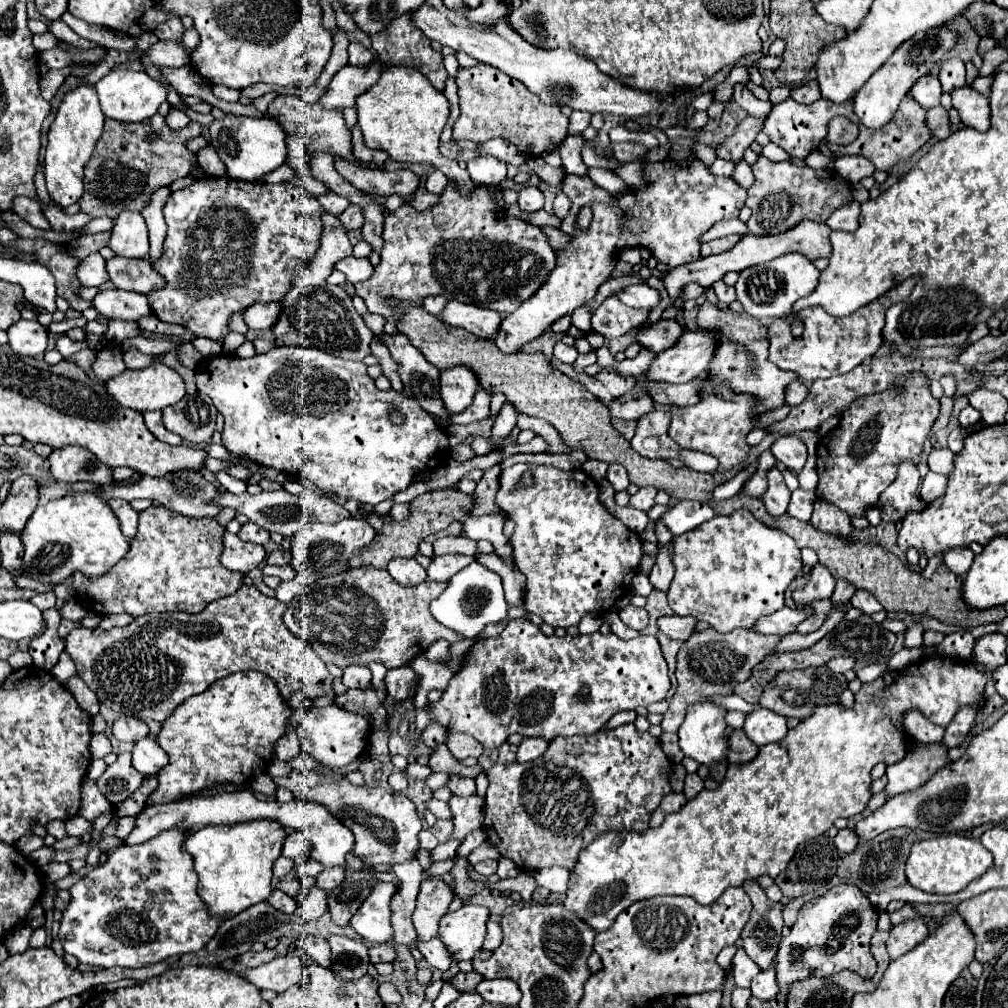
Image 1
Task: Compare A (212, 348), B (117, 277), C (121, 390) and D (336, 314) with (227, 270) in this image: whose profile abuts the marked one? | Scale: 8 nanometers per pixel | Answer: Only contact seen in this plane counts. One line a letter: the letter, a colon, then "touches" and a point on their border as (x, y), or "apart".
A: touches (209, 338)
B: touches (161, 275)
C: apart
D: touches (309, 260)

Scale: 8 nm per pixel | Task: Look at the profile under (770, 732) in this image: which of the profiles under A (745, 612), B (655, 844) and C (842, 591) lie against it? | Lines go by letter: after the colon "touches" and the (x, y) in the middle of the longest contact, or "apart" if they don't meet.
A: apart
B: touches (775, 742)
C: apart

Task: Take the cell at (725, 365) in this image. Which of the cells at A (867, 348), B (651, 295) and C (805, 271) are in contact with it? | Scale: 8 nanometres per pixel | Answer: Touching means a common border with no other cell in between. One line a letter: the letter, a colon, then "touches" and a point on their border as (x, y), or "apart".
A: touches (774, 363)
B: apart
C: touches (755, 317)

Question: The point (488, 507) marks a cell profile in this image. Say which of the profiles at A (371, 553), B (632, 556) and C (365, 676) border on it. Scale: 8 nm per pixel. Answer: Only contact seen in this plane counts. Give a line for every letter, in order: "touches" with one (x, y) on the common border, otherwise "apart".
A: touches (475, 503)
B: touches (497, 492)
C: apart

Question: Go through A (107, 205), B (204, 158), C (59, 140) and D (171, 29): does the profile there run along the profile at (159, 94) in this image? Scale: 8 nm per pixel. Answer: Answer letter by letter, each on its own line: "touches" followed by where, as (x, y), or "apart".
A: touches (130, 123)
B: apart
C: touches (99, 102)
D: apart

